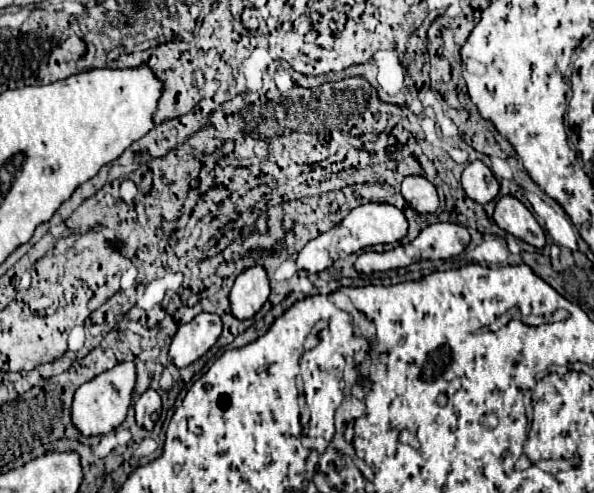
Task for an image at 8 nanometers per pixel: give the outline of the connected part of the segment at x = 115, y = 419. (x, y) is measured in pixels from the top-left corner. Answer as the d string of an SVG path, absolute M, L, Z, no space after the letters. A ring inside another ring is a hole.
M131 361L119 363L113 369L109 369L105 373L99 373L91 381L83 383L77 389L75 399L73 399L73 407L71 407L71 417L73 417L75 427L85 437L115 431L123 423L123 419L127 415L127 409L131 405L133 387L135 387L135 363L131 363Z

